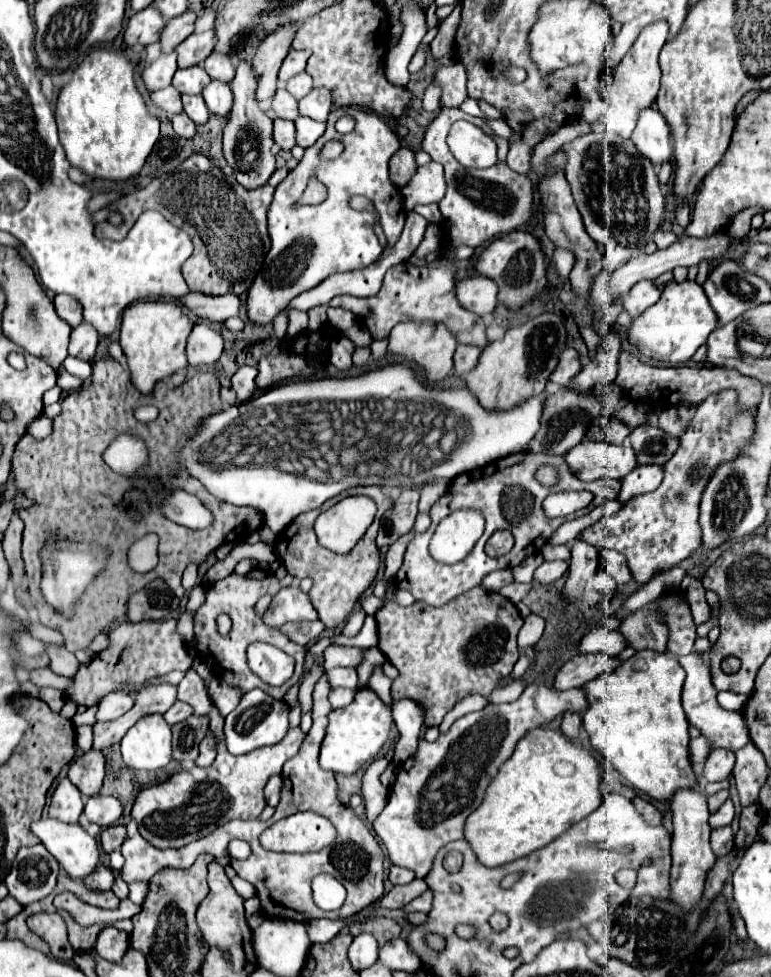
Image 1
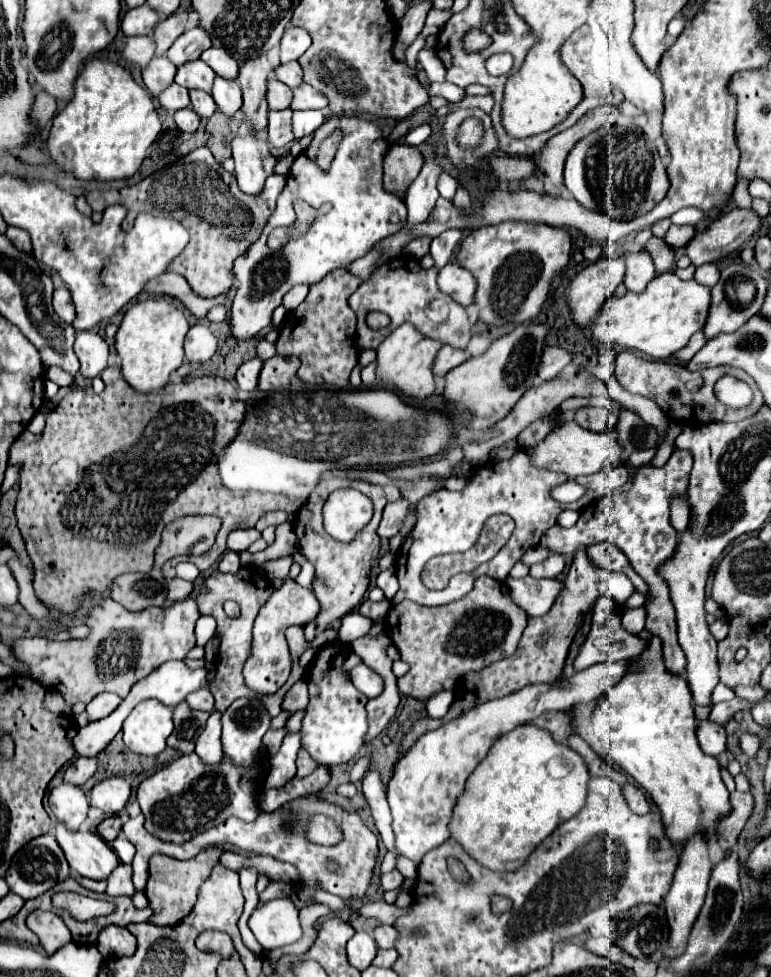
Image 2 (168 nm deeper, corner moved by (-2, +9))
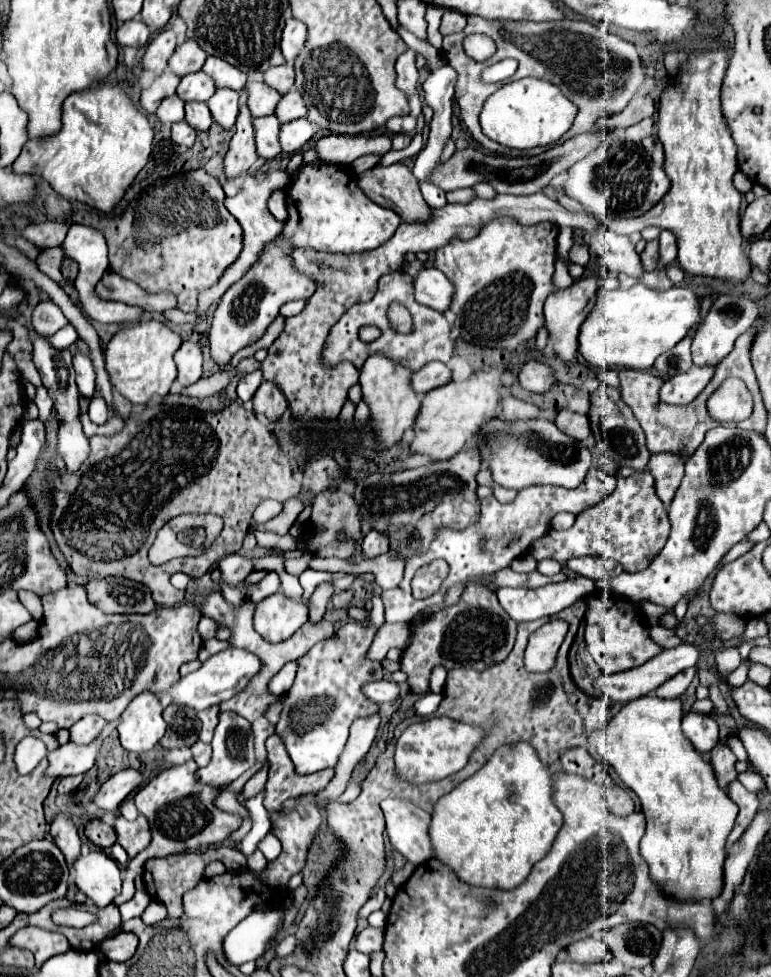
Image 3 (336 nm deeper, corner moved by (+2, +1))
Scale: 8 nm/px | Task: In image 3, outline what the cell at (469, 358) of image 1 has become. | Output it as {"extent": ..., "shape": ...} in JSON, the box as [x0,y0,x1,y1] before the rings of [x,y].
{"extent":[411,362,451,394],"shape":[[[429,362],[421,370],[415,372],[411,384],[413,384],[415,392],[425,394],[425,392],[429,392],[429,390],[433,390],[437,386],[447,384],[449,380],[451,380],[451,370],[443,362]]]}

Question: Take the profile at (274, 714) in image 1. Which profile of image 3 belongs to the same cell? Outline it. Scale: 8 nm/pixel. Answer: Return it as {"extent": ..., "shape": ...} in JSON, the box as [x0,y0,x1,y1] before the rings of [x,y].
{"extent":[197,712,255,786],"shape":[[[223,712],[219,716],[219,724],[215,728],[215,734],[213,734],[213,758],[211,762],[205,766],[205,768],[199,768],[197,770],[197,780],[199,782],[205,782],[205,784],[211,784],[211,786],[225,786],[225,784],[231,784],[235,782],[243,772],[247,772],[253,764],[255,764],[255,752],[253,752],[253,730],[251,730],[251,724],[235,714],[235,712]]]}

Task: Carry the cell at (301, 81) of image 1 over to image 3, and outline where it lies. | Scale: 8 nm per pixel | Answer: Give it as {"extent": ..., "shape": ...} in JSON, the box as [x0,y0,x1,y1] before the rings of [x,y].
{"extent":[265,64,295,94],"shape":[[[281,64],[275,68],[269,68],[265,72],[265,82],[275,88],[279,94],[287,94],[295,86],[295,70],[289,64]]]}

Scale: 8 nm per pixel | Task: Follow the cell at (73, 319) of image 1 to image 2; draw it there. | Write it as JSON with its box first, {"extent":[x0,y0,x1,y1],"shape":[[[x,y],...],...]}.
{"extent":[53,288,75,324],"shape":[[[57,288],[55,292],[53,292],[53,308],[55,308],[55,314],[63,320],[63,322],[67,322],[67,324],[71,324],[73,320],[75,320],[75,306],[73,306],[73,302],[71,302],[71,294],[69,294],[69,290],[67,288]]]}

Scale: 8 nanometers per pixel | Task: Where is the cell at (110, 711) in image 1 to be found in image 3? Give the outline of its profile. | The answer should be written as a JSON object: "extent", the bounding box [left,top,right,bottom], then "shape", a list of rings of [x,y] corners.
{"extent":[69,714,107,744],"shape":[[[87,714],[87,716],[83,716],[77,724],[73,724],[73,726],[69,728],[71,740],[73,740],[73,742],[79,742],[79,744],[89,744],[91,740],[95,740],[95,736],[99,736],[99,732],[103,730],[105,724],[107,724],[107,722],[105,722],[103,716]]]}

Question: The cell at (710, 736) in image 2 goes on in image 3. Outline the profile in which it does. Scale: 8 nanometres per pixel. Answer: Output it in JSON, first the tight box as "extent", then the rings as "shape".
{"extent":[683,712,719,754],"shape":[[[687,712],[683,716],[683,732],[699,754],[711,752],[719,742],[719,726],[711,716]]]}

